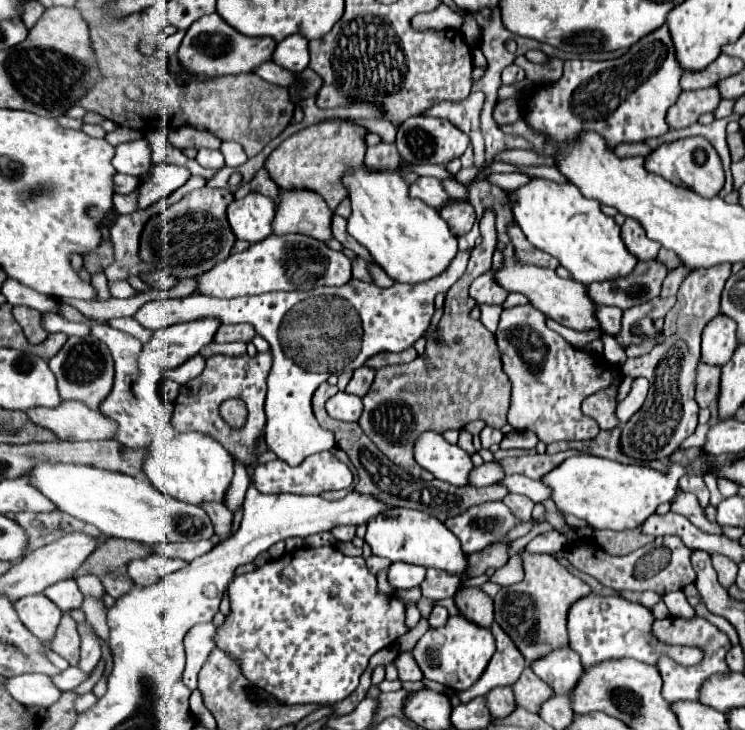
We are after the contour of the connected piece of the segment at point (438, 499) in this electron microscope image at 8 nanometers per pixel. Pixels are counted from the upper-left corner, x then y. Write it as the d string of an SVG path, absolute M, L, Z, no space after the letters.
M323 384L315 390L313 394L313 412L315 412L315 418L317 422L331 430L335 434L335 446L341 448L351 464L357 468L359 472L359 482L355 486L355 492L359 494L371 494L375 496L377 500L385 502L387 506L395 506L395 508L413 508L413 510L421 510L425 514L433 514L435 518L439 518L441 522L445 522L447 518L453 518L453 516L459 516L463 512L467 512L471 506L477 506L477 504L485 504L485 502L495 502L495 500L503 500L509 490L503 486L503 484L493 484L493 486L487 486L487 488L475 488L475 486L453 486L449 482L441 482L441 480L431 480L431 482L425 482L425 480L419 480L419 478L413 478L409 476L405 470L401 470L399 466L395 466L361 430L359 424L347 424L347 422L337 422L333 418L327 416L325 412L325 400L329 400L333 394L337 394L337 388L335 386L329 386L329 384Z

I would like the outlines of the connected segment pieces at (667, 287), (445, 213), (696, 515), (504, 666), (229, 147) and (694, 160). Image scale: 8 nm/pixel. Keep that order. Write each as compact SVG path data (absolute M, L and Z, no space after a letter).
M679 266L677 270L673 270L665 280L663 280L663 286L661 286L661 298L667 298L667 296L673 296L673 294L677 294L677 290L679 290L679 286L681 286L681 282L687 278L687 274L691 274L691 270L695 270L695 268L689 268L689 266Z
M451 202L441 208L441 218L449 224L453 236L463 236L473 228L475 210L469 202Z
M687 492L677 494L671 502L671 510L677 512L677 514L687 516L691 520L691 524L695 524L699 530L703 530L707 534L721 534L721 526L717 522L707 520L703 508L699 506L699 502L693 494L687 494Z
M497 622L491 626L491 632L497 640L497 650L487 670L483 672L483 676L473 688L465 692L455 691L461 702L469 702L477 696L487 696L493 688L499 688L499 686L511 686L513 682L519 680L521 672L525 670L523 654L517 650L517 646L513 646L513 640L501 630L501 626L497 626Z
M223 142L221 144L221 152L225 156L225 164L227 166L235 168L235 166L241 166L241 164L247 162L247 154L245 154L243 146L237 144L237 142Z
M699 136L675 140L675 142L669 142L669 144L661 144L657 150L653 150L645 158L645 168L653 174L663 176L665 180L669 180L673 184L693 188L693 192L697 192L699 196L707 196L707 198L719 194L719 190L725 184L719 154L715 152L715 148L705 138L699 138Z

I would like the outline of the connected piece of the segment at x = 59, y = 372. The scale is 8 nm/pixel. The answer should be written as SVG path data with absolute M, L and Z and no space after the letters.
M71 336L67 344L49 360L49 368L53 370L57 378L59 396L63 402L75 400L83 402L91 410L97 410L99 404L107 398L111 386L113 386L113 358L109 354L109 348L103 342L97 342L93 336Z

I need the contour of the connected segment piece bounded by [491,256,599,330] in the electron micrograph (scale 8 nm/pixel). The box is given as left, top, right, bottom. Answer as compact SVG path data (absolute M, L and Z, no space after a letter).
M505 256L503 264L499 270L493 270L493 280L507 292L519 292L529 298L529 304L547 314L551 320L575 328L575 330L589 330L589 328L599 328L595 320L595 304L587 296L587 288L577 282L577 280L563 280L555 274L555 270L549 268L539 268L539 266L529 266L519 262L515 256Z

